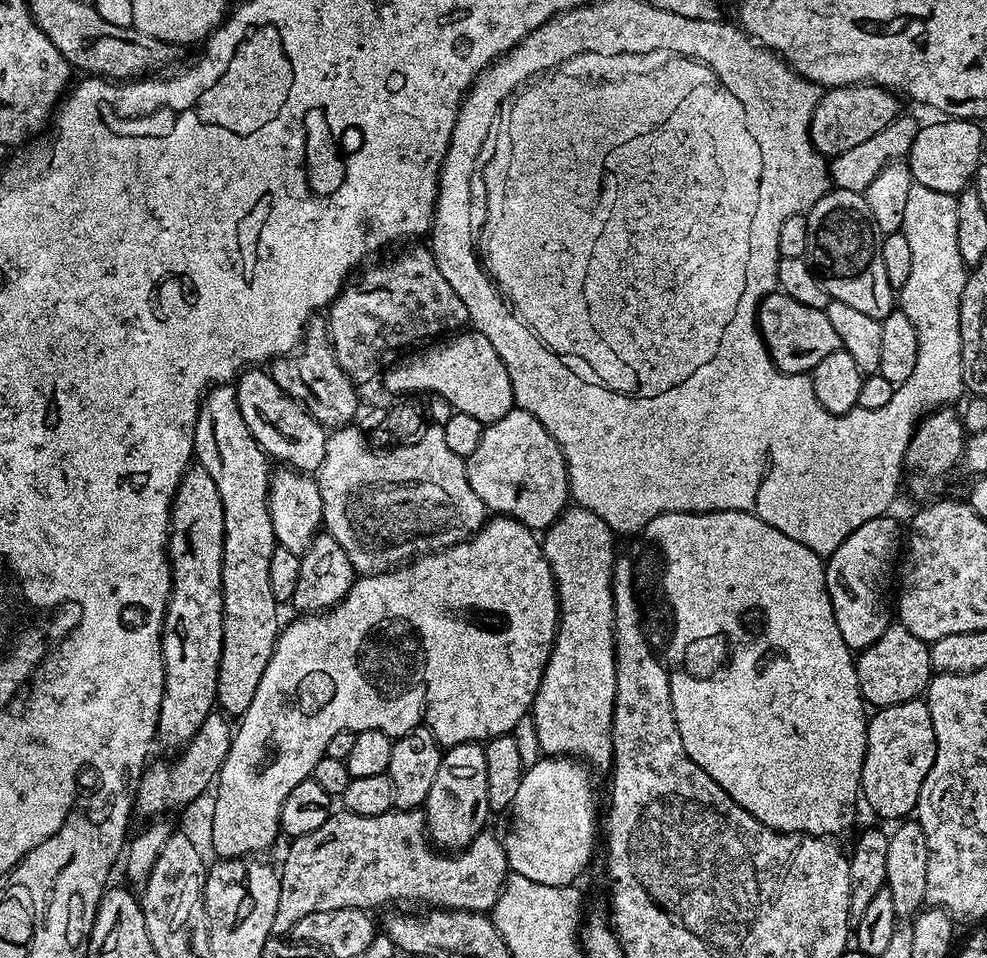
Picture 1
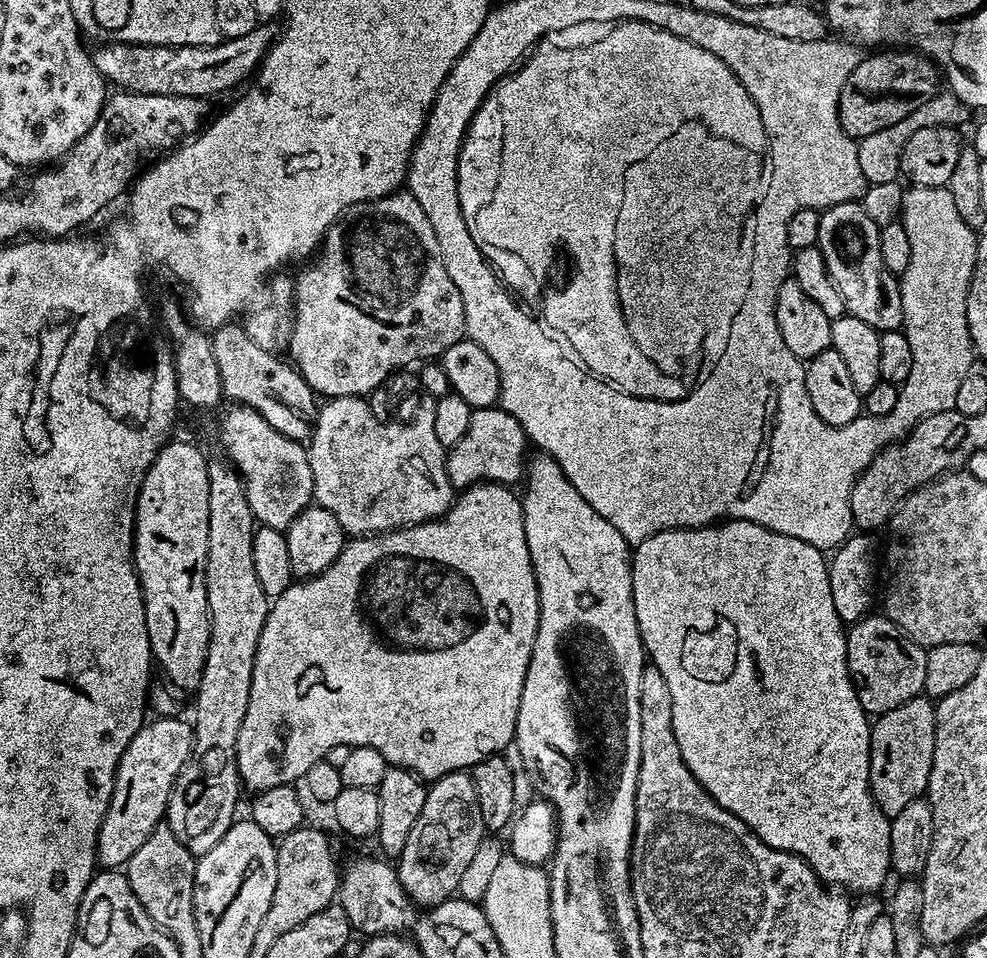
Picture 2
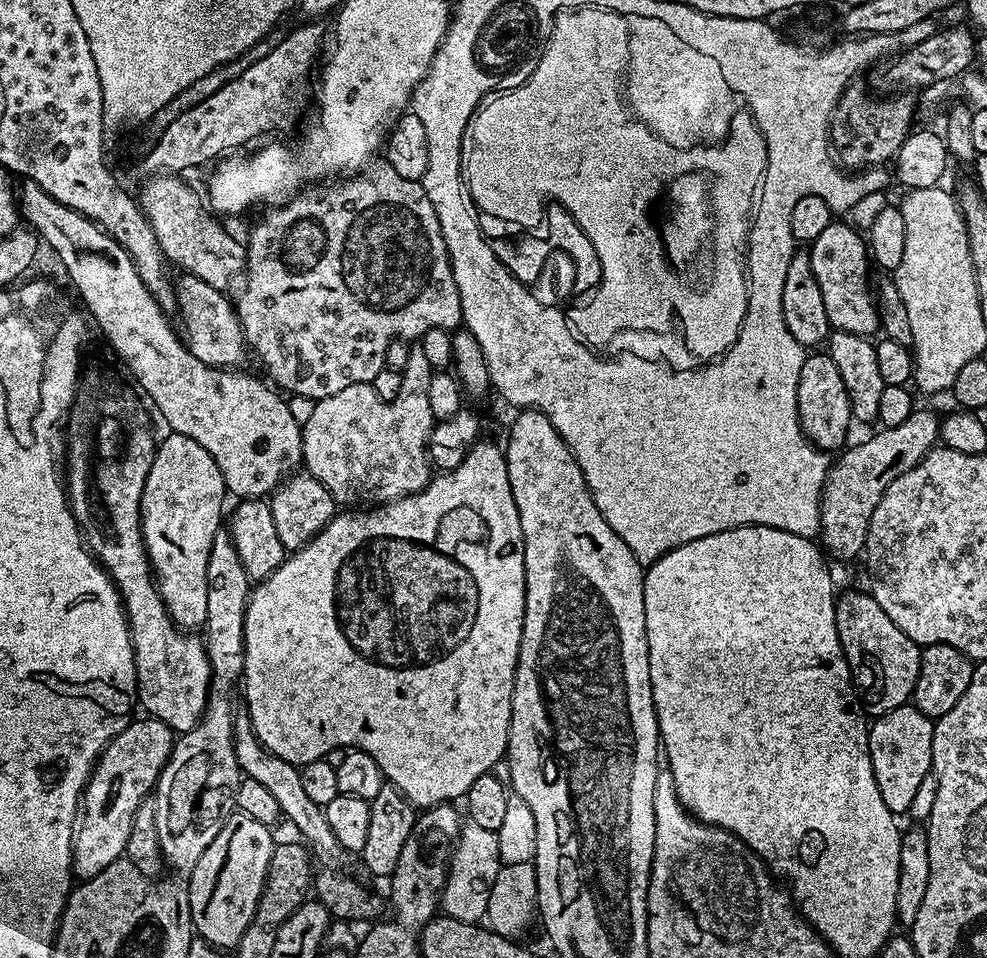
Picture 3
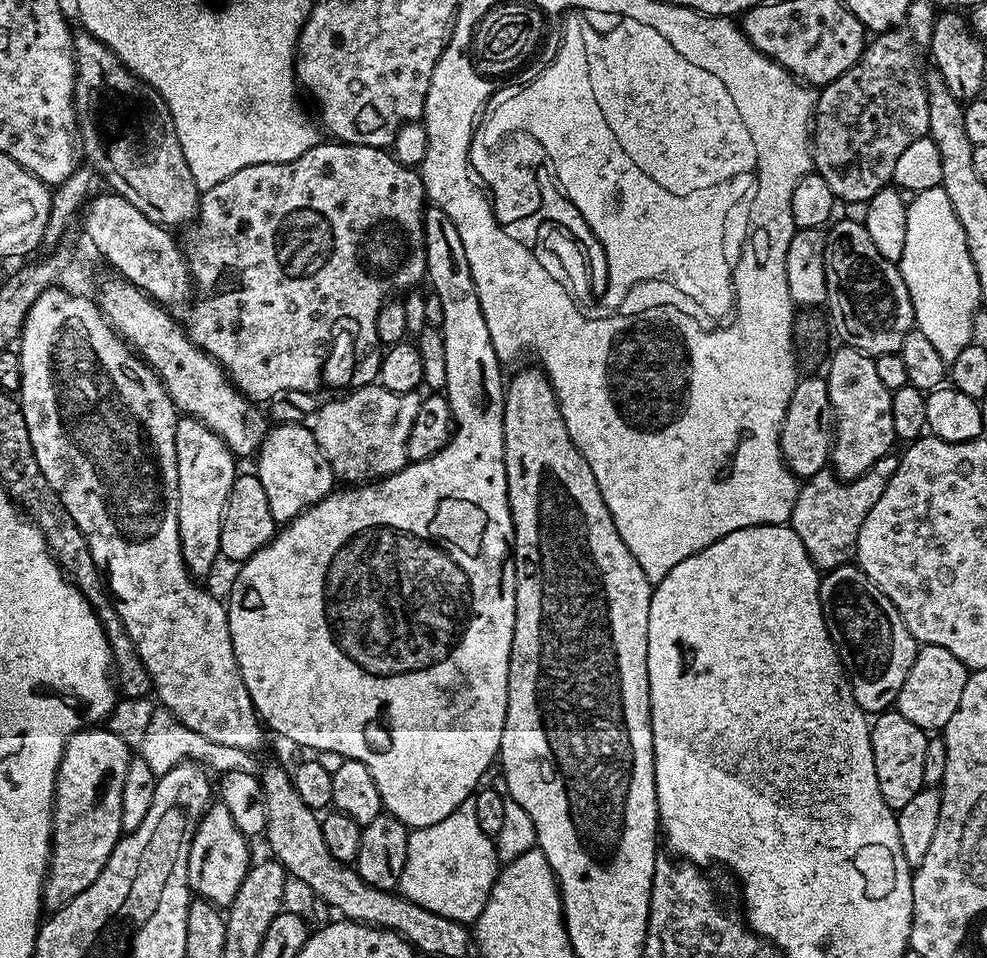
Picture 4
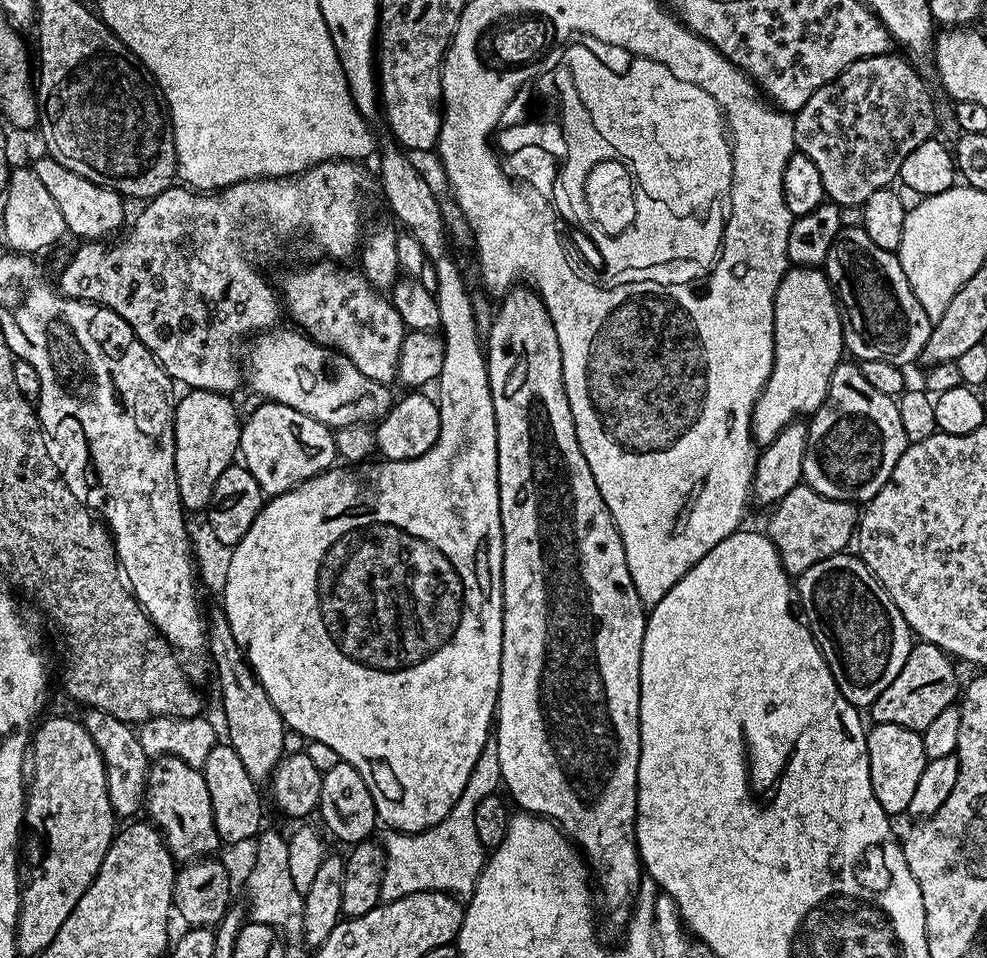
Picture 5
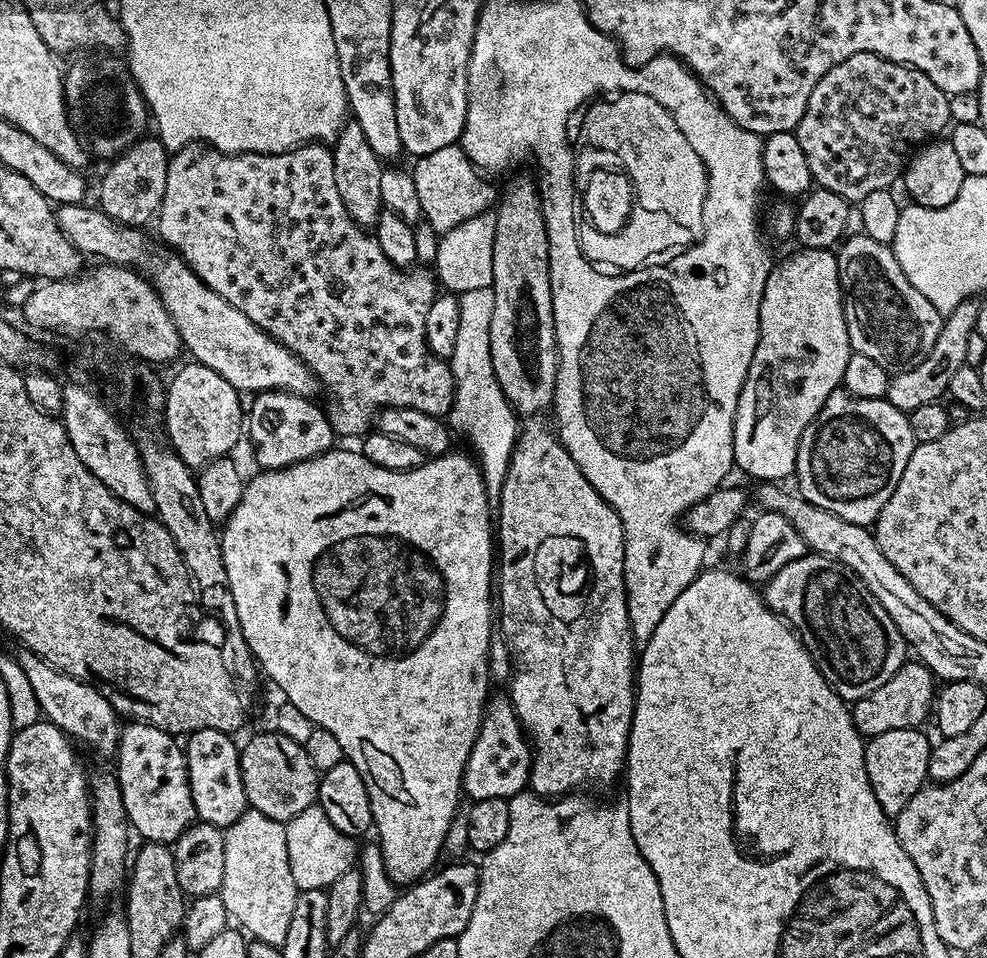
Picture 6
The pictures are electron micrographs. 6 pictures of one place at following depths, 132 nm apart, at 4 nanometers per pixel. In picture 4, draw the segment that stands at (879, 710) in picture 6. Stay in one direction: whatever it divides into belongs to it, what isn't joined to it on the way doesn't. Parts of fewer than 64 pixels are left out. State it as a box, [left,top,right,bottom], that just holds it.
[894,644,970,730]

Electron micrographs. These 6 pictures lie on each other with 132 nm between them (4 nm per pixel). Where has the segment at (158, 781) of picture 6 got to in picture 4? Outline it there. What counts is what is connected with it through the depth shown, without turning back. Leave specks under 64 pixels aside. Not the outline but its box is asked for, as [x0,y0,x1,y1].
[188,802,250,906]

